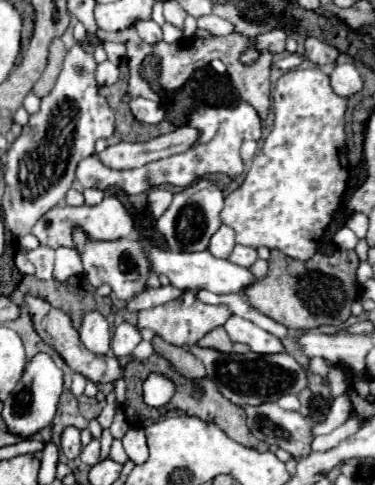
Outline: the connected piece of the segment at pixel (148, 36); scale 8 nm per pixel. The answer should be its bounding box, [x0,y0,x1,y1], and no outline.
[134,21,162,43]

